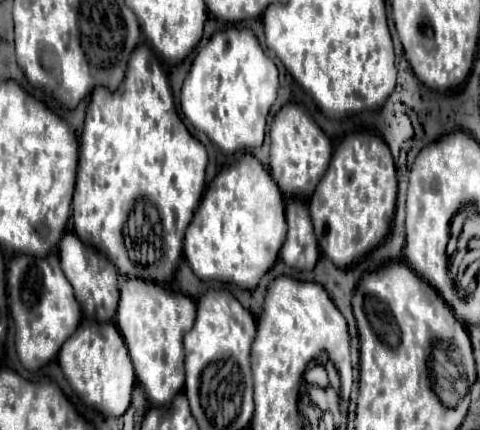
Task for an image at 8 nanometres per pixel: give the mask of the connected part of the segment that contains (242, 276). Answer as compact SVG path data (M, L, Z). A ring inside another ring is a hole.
M244 154L238 162L224 166L204 192L204 198L184 236L184 256L188 248L188 262L200 280L222 280L234 282L240 288L254 288L274 264L278 250L284 242L284 230L284 200L280 188L256 156Z

